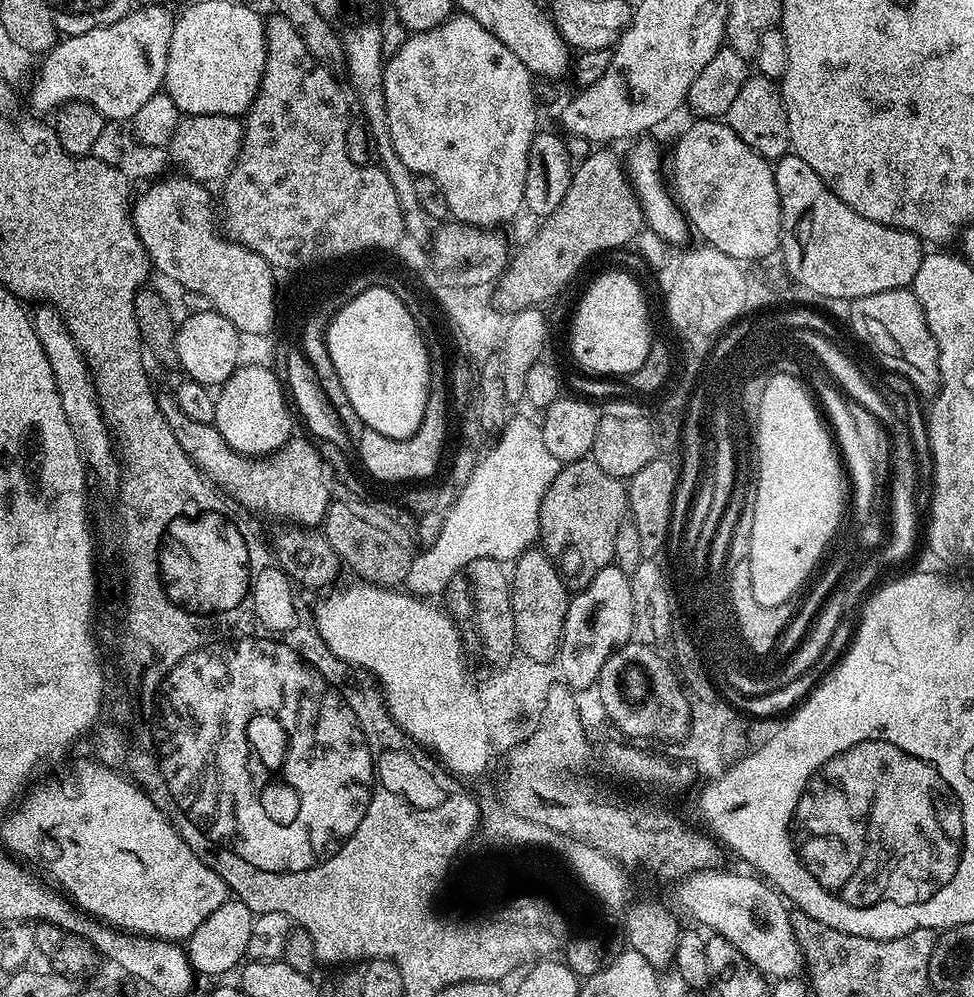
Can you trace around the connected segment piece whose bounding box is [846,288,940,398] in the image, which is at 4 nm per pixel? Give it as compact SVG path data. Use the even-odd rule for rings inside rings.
M895 288L851 301L846 320L852 323L853 334L880 359L882 367L905 376L921 392L921 397L935 396L940 388L938 346L930 326L926 326L926 314L911 290Z

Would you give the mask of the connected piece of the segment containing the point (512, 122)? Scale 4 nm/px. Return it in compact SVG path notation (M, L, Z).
M454 14L442 26L434 26L434 30L425 32L414 32L398 51L387 57L384 65L384 97L386 98L386 118L390 126L390 139L394 150L397 151L402 162L409 167L416 176L429 176L442 186L442 194L446 194L446 206L448 215L453 221L460 221L469 224L470 227L483 229L499 229L500 224L515 218L524 208L524 191L526 190L526 166L528 165L528 155L530 154L530 142L536 137L538 125L536 125L536 108L538 101L536 89L534 87L534 77L486 26L478 26L474 18L463 14Z

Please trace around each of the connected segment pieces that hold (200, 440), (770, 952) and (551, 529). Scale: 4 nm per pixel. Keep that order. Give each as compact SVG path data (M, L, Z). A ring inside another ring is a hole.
M171 391L160 392L156 397L160 413L164 415L164 421L174 430L174 438L178 438L178 446L192 460L192 465L201 472L204 479L209 484L215 486L229 501L241 504L244 508L249 508L252 512L261 512L264 516L277 516L280 522L291 522L296 526L320 526L324 523L324 515L330 503L328 496L328 486L324 483L323 457L320 449L311 439L296 440L290 438L276 452L270 452L266 456L244 456L241 452L236 452L220 436L219 430L211 424L194 422L194 418L186 418L178 406L175 395Z
M719 867L705 868L703 872L691 872L679 881L675 888L681 910L693 916L697 925L705 924L700 926L709 933L726 938L726 942L734 942L762 975L773 981L799 977L804 968L804 956L792 933L789 905L759 875L720 871Z
M591 458L561 467L540 499L538 544L556 566L569 590L586 587L606 565L613 563L615 531L628 512L623 479L606 474Z

